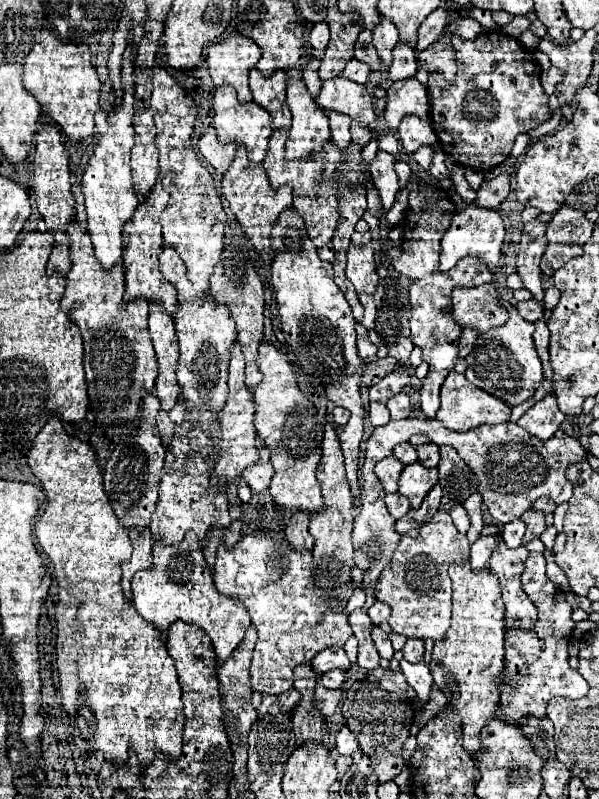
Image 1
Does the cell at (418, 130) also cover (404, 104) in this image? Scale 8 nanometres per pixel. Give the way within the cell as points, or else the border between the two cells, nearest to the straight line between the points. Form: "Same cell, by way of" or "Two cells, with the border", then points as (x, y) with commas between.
Two cells, with the border (397, 129), (400, 125), (400, 122), (402, 121), (402, 118), (405, 118), (409, 115), (418, 116), (418, 118), (430, 122)

